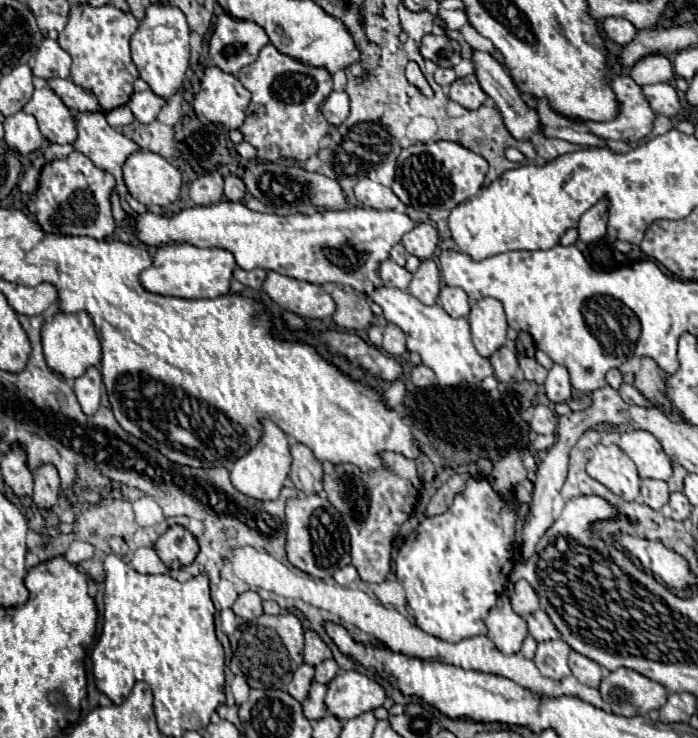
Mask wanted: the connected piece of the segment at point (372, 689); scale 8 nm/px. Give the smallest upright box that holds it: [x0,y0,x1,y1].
[325,671,385,721]

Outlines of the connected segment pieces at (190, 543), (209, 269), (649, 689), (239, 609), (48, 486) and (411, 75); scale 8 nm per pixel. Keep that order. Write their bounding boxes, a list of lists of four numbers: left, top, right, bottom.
[[155,525,197,569],[141,243,235,299],[601,669,667,715],[233,591,263,621],[31,465,59,509],[406,61,434,97]]

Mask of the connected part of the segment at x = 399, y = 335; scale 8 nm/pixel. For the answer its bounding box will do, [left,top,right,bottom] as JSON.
[383,323,407,357]

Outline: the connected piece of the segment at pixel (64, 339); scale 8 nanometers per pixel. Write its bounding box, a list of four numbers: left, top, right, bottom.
[41,311,101,379]

